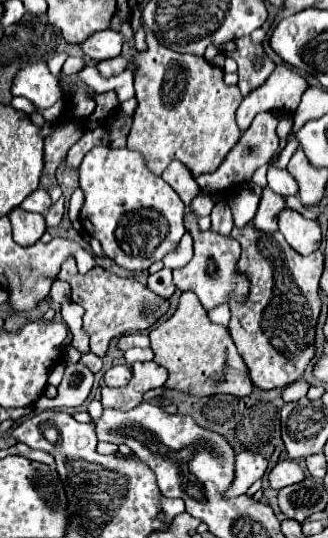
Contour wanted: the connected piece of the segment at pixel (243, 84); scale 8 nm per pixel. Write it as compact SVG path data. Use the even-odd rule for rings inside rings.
M240 37L234 43L236 43L236 49L228 53L228 57L232 57L238 63L238 75L240 75L238 87L246 97L248 91L256 89L268 79L276 63L264 53L262 43L252 43L250 37Z

